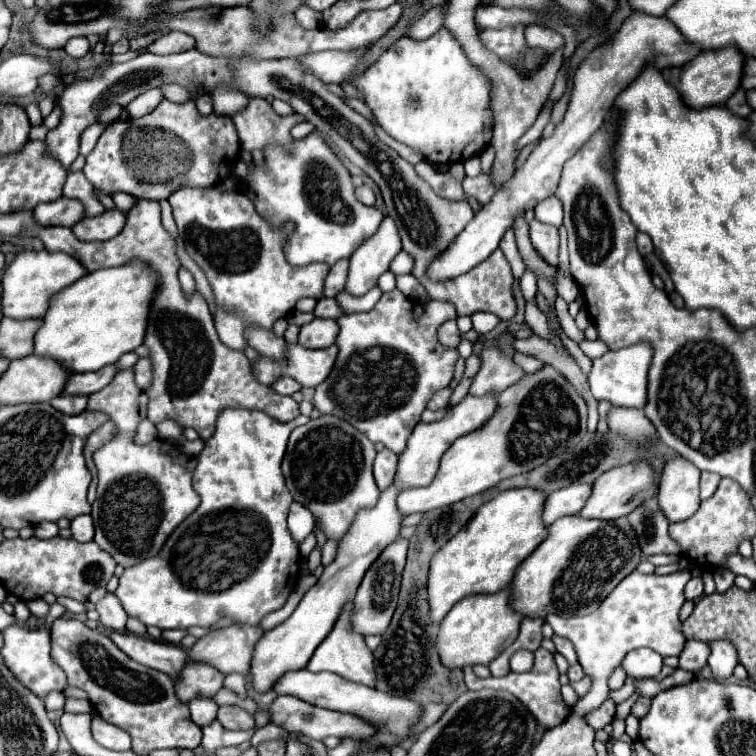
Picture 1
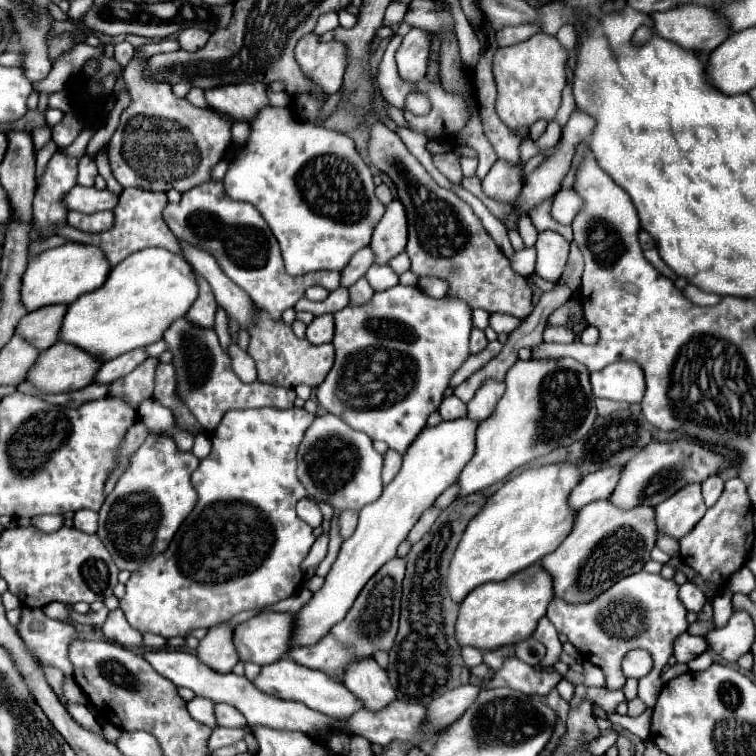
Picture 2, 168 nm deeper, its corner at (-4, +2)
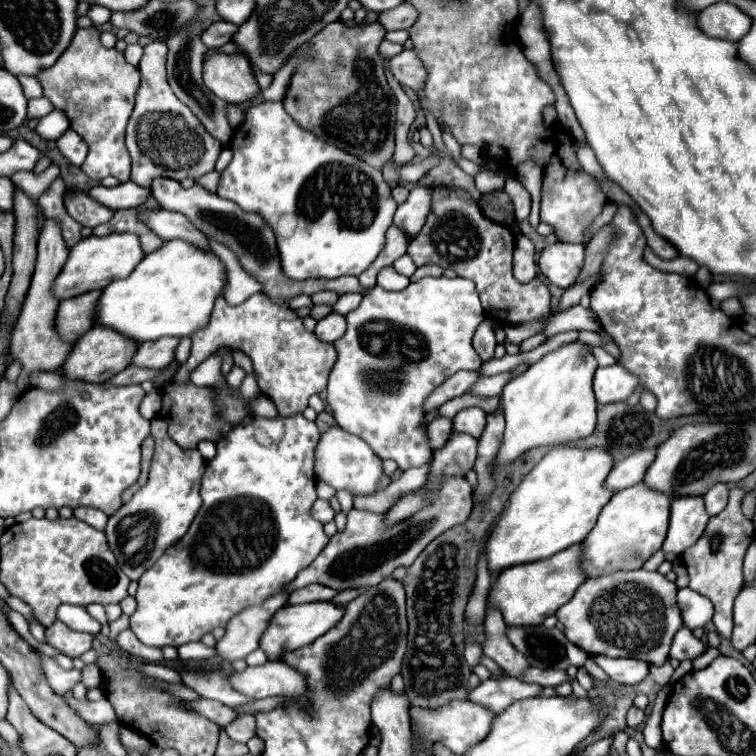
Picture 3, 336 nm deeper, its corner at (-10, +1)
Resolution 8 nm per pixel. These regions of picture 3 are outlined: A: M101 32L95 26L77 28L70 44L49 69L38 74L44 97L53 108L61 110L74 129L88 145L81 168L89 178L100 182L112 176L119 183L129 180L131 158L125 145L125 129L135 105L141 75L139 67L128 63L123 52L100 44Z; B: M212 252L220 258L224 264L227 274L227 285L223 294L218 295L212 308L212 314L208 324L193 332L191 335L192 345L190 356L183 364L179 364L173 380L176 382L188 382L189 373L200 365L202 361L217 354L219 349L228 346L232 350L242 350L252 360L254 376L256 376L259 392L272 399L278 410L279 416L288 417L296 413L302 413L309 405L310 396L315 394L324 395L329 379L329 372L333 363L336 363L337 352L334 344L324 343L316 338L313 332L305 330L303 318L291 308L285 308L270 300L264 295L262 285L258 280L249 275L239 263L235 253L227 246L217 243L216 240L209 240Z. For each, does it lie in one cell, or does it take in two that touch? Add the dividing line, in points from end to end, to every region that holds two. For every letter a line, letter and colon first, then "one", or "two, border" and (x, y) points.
A: one
B: two, border (260, 292), (254, 292), (236, 305), (230, 305), (223, 298), (223, 294)

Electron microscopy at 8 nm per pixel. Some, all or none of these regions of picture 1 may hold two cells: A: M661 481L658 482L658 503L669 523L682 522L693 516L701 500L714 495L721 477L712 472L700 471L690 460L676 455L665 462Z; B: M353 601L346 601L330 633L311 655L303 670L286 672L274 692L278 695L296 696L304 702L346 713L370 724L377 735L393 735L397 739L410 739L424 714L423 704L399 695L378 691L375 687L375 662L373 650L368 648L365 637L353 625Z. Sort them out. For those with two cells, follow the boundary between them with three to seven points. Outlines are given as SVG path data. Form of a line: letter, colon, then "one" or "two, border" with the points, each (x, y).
A: two, border (701, 471), (698, 481), (698, 494), (701, 499)
B: two, border (304, 667), (311, 671), (330, 671), (337, 673), (343, 678), (374, 687)

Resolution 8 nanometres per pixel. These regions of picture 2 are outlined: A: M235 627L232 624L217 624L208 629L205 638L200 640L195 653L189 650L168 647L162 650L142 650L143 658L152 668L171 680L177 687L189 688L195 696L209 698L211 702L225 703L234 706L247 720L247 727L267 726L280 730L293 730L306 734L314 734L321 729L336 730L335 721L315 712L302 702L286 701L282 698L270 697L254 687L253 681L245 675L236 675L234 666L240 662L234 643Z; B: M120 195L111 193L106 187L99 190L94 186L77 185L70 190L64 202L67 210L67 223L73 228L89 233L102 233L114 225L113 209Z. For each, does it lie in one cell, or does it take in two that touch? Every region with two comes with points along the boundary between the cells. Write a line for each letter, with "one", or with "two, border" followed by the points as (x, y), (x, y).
A: two, border (195, 652), (202, 661), (214, 669), (222, 673), (232, 672)
B: two, border (69, 211), (76, 210), (83, 213), (92, 213), (105, 209), (112, 211)

